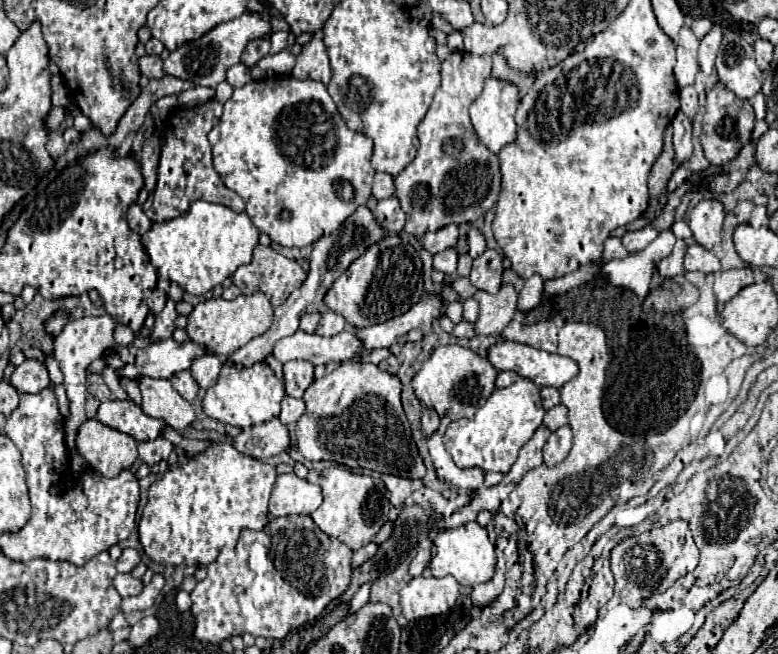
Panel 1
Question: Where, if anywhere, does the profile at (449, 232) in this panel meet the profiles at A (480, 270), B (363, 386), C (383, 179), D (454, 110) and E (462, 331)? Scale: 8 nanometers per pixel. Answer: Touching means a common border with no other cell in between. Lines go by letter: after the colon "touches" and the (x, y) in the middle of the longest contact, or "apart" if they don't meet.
A: apart
B: apart
C: apart
D: touches (440, 228)
E: apart

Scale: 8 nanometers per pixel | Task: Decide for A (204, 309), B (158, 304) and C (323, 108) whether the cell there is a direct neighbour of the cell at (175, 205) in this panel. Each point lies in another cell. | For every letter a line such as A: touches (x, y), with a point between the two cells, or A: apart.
A: apart
B: apart
C: touches (215, 169)

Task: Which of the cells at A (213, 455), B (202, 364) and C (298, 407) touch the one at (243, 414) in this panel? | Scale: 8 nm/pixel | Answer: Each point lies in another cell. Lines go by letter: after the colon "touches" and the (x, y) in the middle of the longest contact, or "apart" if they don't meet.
A: apart
B: touches (218, 375)
C: touches (280, 405)

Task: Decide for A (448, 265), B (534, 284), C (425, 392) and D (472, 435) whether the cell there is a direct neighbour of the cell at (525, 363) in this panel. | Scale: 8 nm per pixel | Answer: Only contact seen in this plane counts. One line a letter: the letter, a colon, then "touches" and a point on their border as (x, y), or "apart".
A: apart
B: apart
C: touches (491, 363)
D: touches (530, 380)

